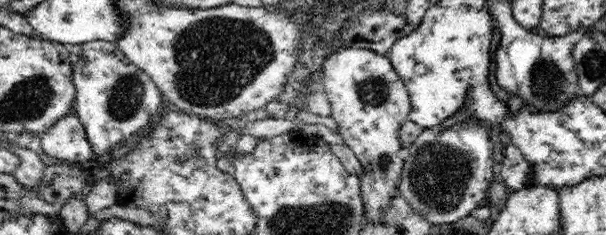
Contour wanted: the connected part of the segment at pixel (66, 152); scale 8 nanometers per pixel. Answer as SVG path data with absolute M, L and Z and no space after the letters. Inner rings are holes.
M74 107L42 132L40 138L45 153L54 158L80 164L82 160L90 162L96 156L87 130Z

